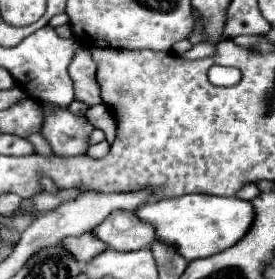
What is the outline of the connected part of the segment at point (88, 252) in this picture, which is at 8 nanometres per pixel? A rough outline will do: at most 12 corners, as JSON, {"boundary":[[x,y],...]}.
{"boundary":[[92,232],[62,240],[74,258],[88,262],[106,250]]}

